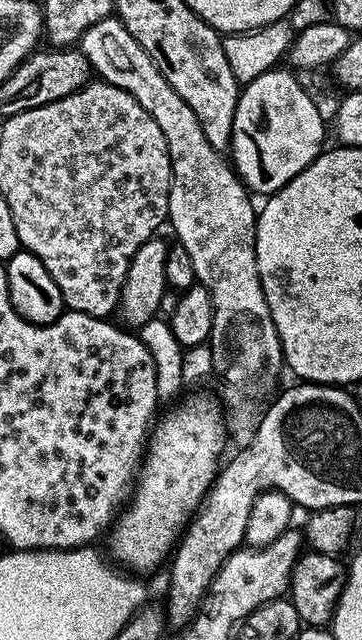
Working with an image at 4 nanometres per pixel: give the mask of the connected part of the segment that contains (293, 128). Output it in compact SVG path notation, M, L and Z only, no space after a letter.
M281 68L268 69L248 82L240 90L235 107L231 164L245 188L254 194L277 193L326 148L320 107L295 78L289 77L290 70Z

